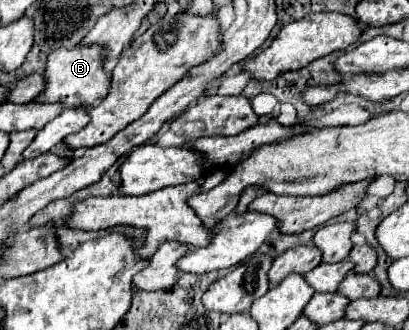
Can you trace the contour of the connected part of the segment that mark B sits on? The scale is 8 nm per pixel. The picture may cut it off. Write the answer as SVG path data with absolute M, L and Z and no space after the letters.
M79 44L75 48L57 48L49 54L45 66L45 90L37 100L65 102L65 106L93 106L97 98L105 98L111 88L111 76L105 72L105 46L103 44Z

